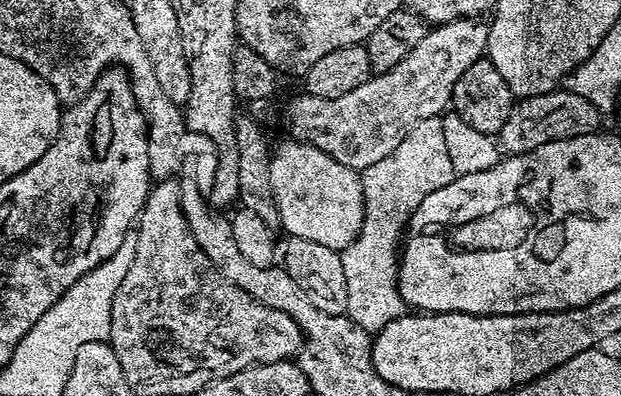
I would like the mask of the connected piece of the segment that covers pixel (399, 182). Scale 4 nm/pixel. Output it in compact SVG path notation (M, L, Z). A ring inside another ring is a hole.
M439 117L421 119L385 159L373 163L373 167L362 170L363 179L363 222L357 239L342 250L343 266L345 267L345 291L347 292L346 316L356 321L365 332L376 334L398 317L404 316L405 302L399 294L399 262L401 260L401 242L405 237L411 216L421 207L421 201L427 195L433 195L437 187L445 187L455 180L457 174L449 159L449 151L445 148L445 131Z

